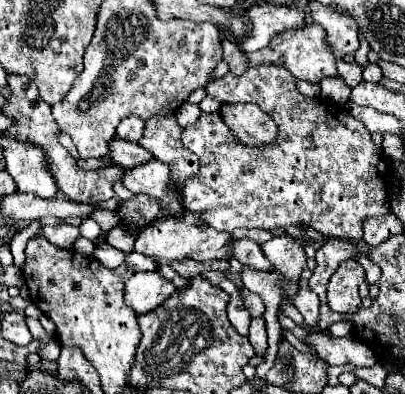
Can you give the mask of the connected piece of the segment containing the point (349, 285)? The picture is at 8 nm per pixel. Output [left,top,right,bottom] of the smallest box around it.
[327,261,365,313]

